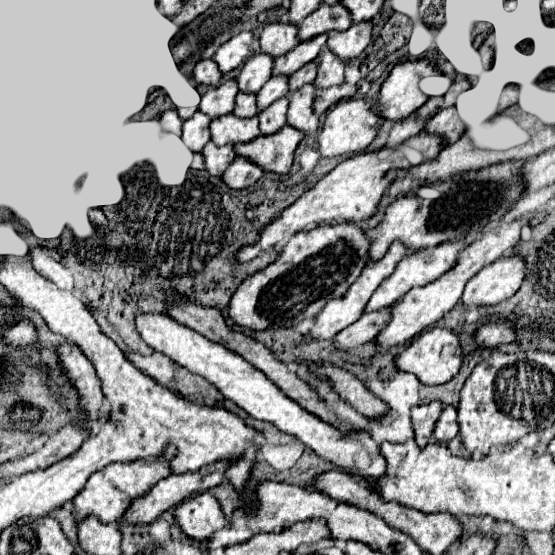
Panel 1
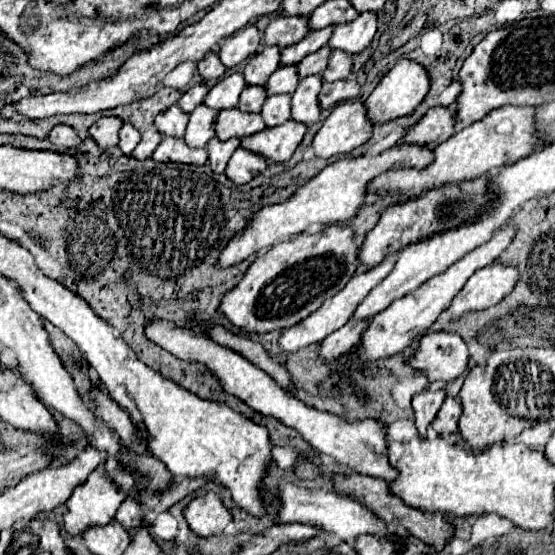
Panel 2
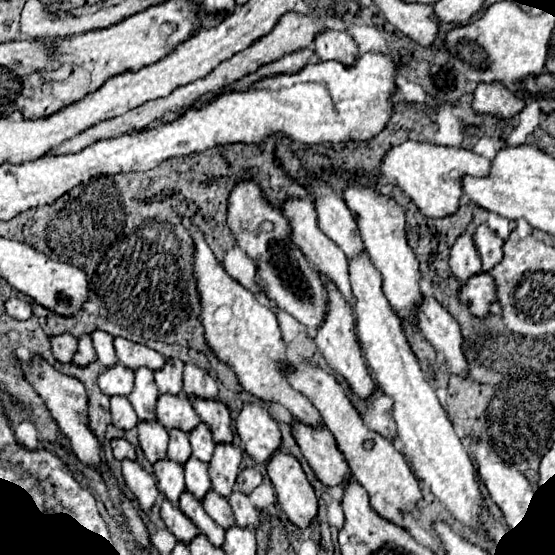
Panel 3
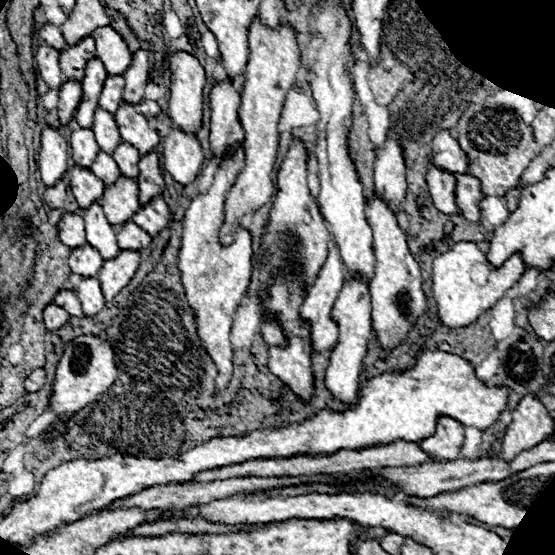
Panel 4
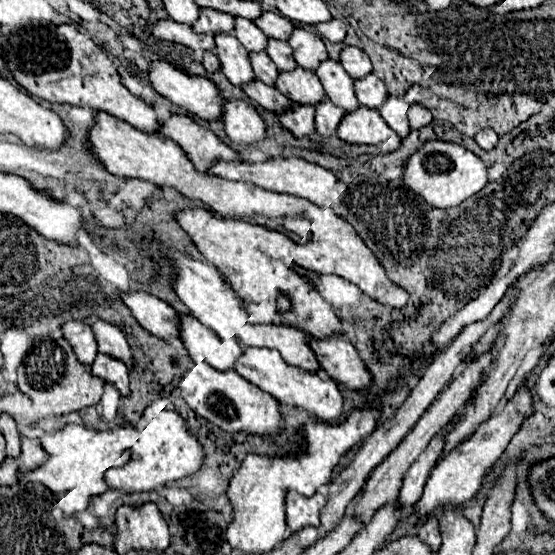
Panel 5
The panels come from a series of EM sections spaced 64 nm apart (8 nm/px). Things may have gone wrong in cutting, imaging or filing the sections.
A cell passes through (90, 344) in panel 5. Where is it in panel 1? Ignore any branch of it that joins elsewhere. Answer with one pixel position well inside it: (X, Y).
(436, 357)

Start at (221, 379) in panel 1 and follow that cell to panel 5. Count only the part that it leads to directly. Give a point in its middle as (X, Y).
(161, 451)

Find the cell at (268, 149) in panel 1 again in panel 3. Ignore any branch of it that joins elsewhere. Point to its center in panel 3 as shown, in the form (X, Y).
(213, 413)

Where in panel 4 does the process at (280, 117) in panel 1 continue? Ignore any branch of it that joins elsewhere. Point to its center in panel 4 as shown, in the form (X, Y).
(126, 155)

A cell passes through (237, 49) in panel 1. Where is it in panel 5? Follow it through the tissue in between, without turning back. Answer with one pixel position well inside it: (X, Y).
(294, 2)

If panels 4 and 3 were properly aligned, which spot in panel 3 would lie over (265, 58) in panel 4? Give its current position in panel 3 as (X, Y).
(375, 475)

